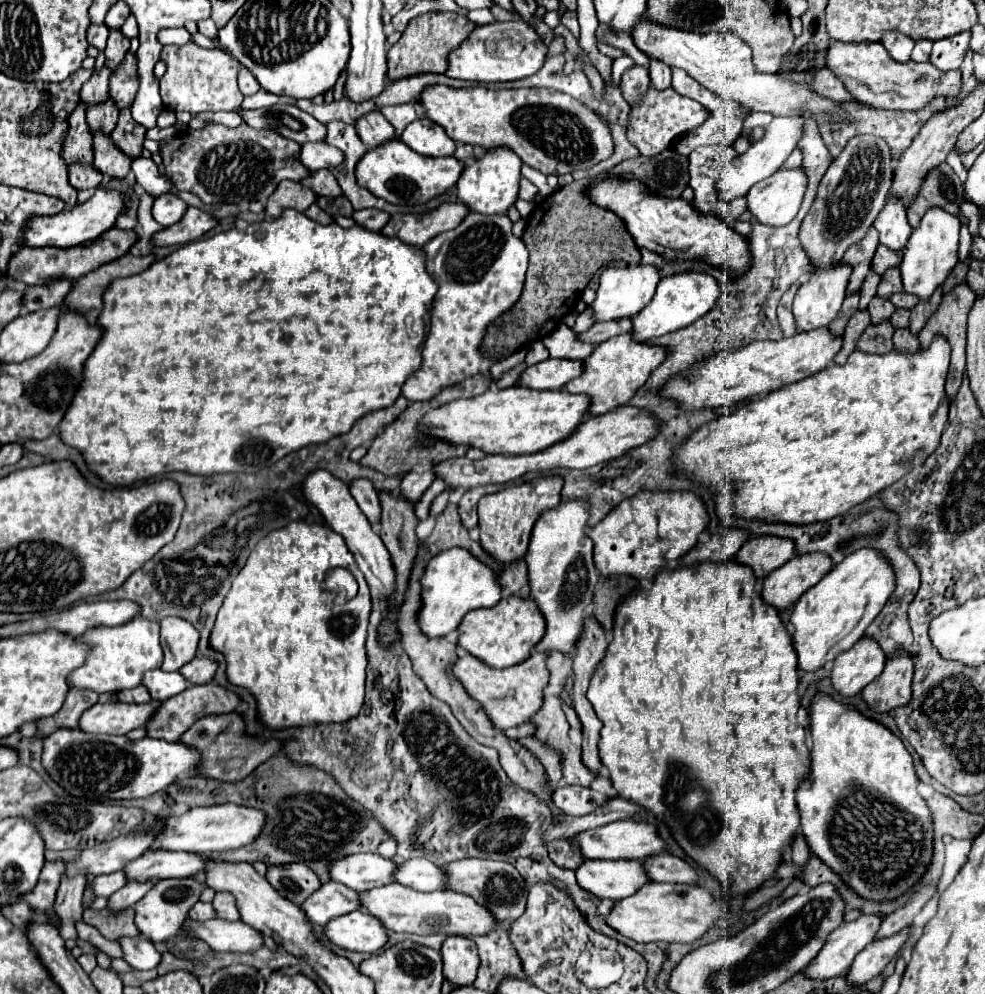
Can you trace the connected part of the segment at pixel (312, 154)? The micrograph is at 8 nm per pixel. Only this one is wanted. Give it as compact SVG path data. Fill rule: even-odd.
M308 142L300 148L300 162L310 170L316 172L320 168L334 168L344 160L342 152L326 142Z

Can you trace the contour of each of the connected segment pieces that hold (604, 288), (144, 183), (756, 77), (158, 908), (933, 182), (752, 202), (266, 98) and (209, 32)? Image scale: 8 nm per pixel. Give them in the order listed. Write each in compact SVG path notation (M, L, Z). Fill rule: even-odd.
M638 264L638 266L626 266L626 268L614 268L614 266L604 268L600 276L600 288L592 304L596 322L636 316L654 298L658 282L660 282L660 270L656 270L656 266L650 266L650 264Z
M144 156L134 158L132 160L132 172L136 176L136 182L152 196L166 194L174 188L174 184L168 178L160 178L158 166L154 164L152 158L144 158Z
M646 16L640 18L640 26L632 30L634 44L646 52L650 58L662 60L668 66L686 70L702 86L718 94L720 98L740 102L750 110L772 112L774 116L788 116L802 112L806 116L820 116L824 112L836 112L836 104L828 98L818 96L806 84L792 84L776 74L760 72L752 64L750 46L736 38L736 34L692 34L686 30L676 30L672 26L660 26Z
M170 878L156 882L156 886L142 900L134 904L138 930L154 944L166 942L168 938L176 936L178 932L182 932L184 922L188 920L188 910L194 906L196 900L200 900L206 888L208 888L206 880L202 878Z
M946 162L936 166L936 170L932 170L932 174L928 174L928 178L924 180L924 186L920 186L920 194L916 194L916 202L908 206L910 226L916 228L920 218L930 206L940 206L946 212L956 214L962 222L968 222L964 216L958 214L958 206L964 196L962 190L964 186L960 184L960 178Z
M802 166L782 168L772 178L752 186L746 194L748 210L762 224L784 226L798 214L806 188L808 176Z
M260 90L258 94L244 98L242 106L244 108L268 108L272 104L294 104L294 102L296 102L294 98L280 98L276 94L268 94L268 90Z
M211 18L197 22L197 26L198 31L210 39L215 38L218 34L216 24Z

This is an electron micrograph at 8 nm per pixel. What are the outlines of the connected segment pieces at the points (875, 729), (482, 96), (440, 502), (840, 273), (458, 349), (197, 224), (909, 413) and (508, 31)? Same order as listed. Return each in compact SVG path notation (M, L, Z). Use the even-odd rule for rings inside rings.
M818 692L810 704L810 778L800 782L796 804L802 818L802 834L810 852L822 858L860 896L888 900L902 896L924 874L932 856L932 816L916 790L918 778L912 756L902 740L884 724L864 716L856 706L836 702L830 694Z
M428 86L424 94L420 94L420 104L426 110L426 118L440 124L446 134L464 144L478 144L482 148L508 146L512 148L524 164L540 170L542 174L566 174L574 170L590 168L612 154L612 136L610 128L604 126L602 118L586 108L582 102L574 100L568 94L548 90L548 88L520 88L520 90L490 90L484 86L474 88L450 88L450 86Z
M444 490L440 496L436 496L436 500L432 502L432 508L430 508L430 516L438 516L444 508L446 508L446 504L448 504L448 498L450 498L450 490Z
M844 262L826 266L826 268L818 268L814 266L810 270L810 278L808 282L804 282L794 298L794 318L796 318L796 326L800 332L808 332L814 328L822 328L828 326L834 316L840 312L842 300L846 296L846 286L848 286L848 266L844 266Z
M470 212L456 230L438 234L422 250L426 252L426 270L432 278L436 276L440 288L430 312L432 326L424 342L424 362L402 390L412 402L432 400L444 386L458 384L492 366L480 356L486 326L518 300L528 266L524 240L512 234L512 220L506 214Z
M188 208L180 222L174 226L162 228L152 236L154 246L174 246L174 244L188 244L192 240L202 238L208 230L212 230L218 224L218 220L198 208Z
M940 334L926 350L918 350L916 354L896 348L884 356L854 350L846 364L824 368L800 382L744 402L732 414L722 414L700 426L696 434L676 450L674 462L678 470L686 470L694 480L708 484L716 492L720 518L728 508L734 516L760 518L766 522L826 522L892 486L912 468L924 464L936 450L950 422L952 404L944 388L948 364L950 344ZM726 488L736 490L730 502L726 502Z
M510 20L510 22L492 22L478 26L468 40L462 42L452 54L448 56L448 76L460 80L474 80L474 82L506 82L526 78L540 70L544 64L548 46L542 42L540 34L526 24L524 20Z

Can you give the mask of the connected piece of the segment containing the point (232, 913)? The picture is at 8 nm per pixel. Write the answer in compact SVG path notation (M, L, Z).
M224 892L216 894L212 900L212 906L218 912L218 918L224 918L224 920L240 918L240 912L236 910L236 898L232 898L232 894L224 894Z

